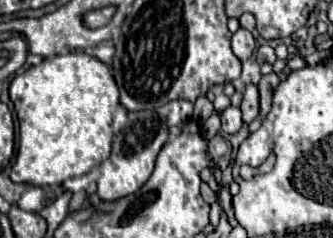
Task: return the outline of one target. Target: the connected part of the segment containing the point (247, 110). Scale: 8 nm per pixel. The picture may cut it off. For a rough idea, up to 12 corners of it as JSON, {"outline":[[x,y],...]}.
{"outline":[[246,86],[240,110],[250,124],[258,116],[258,88]]}

